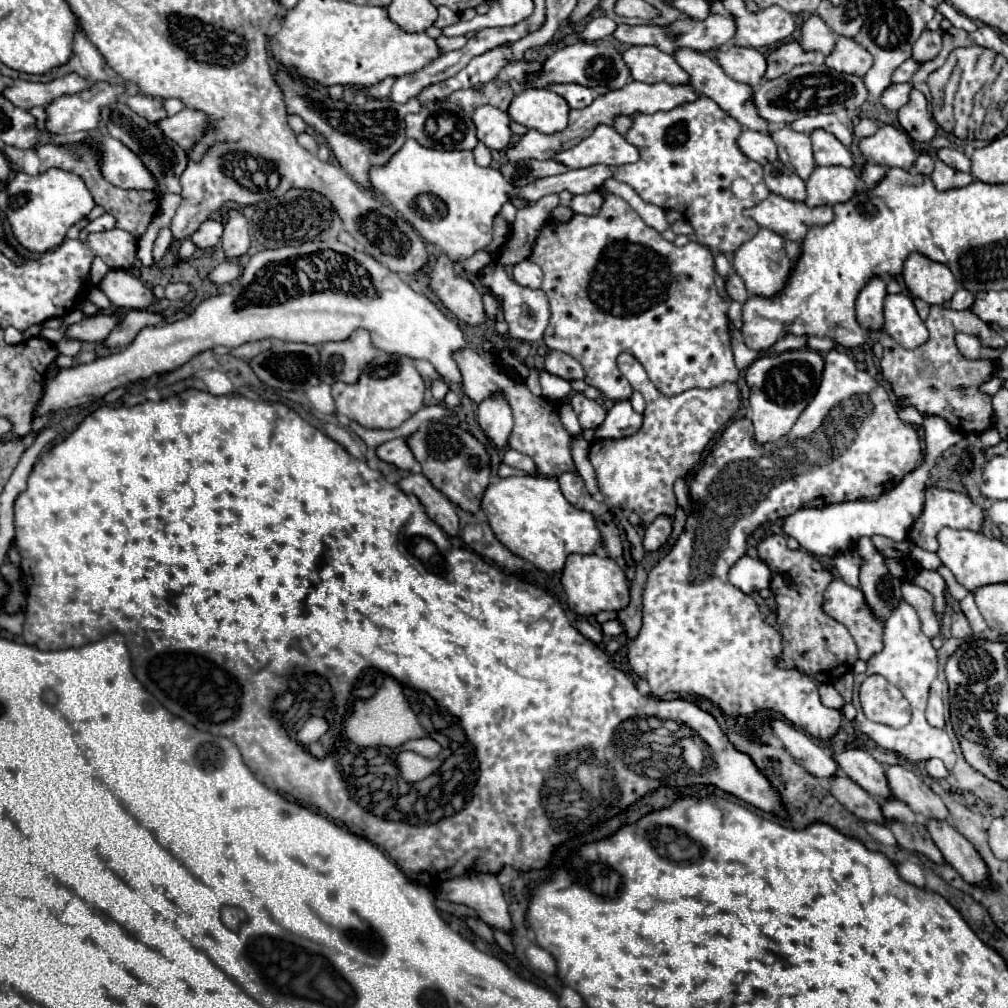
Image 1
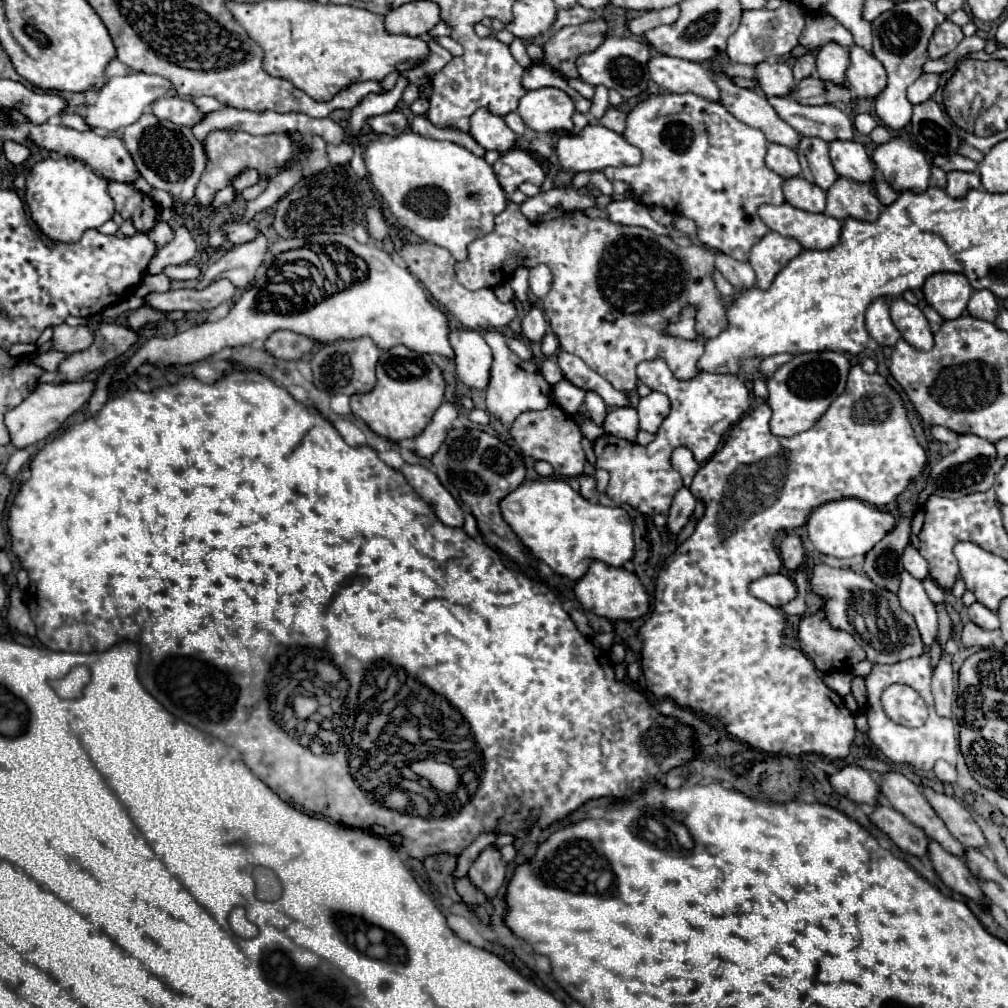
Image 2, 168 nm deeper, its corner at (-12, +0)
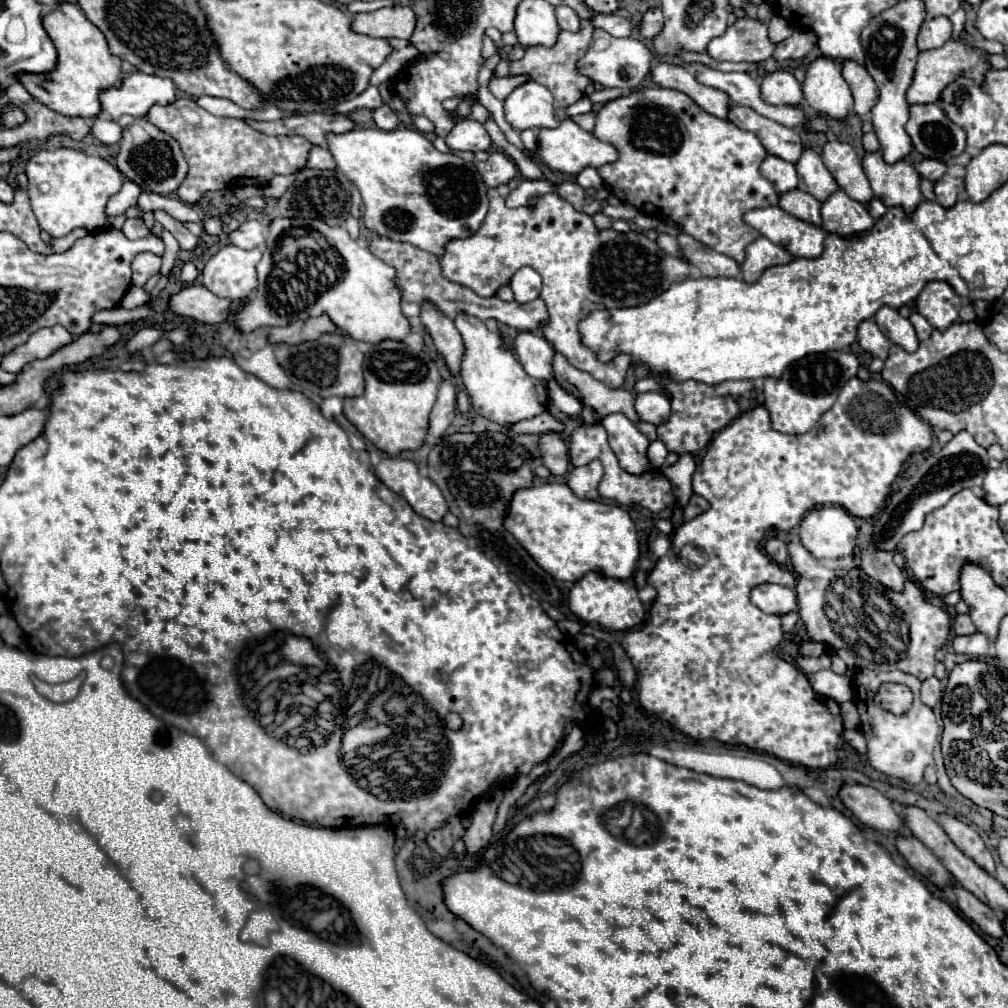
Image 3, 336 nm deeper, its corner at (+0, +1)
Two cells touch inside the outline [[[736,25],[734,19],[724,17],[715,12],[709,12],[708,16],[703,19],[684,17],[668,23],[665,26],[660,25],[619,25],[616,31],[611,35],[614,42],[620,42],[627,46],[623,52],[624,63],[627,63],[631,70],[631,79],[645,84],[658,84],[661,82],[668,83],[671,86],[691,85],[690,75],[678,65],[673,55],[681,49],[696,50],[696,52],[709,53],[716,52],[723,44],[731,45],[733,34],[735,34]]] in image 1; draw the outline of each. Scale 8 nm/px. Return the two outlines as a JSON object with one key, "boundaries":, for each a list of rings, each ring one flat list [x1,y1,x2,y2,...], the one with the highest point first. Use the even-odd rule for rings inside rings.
{"boundaries":[[[711,11,703,19,684,17,665,26,650,25,650,23,648,25,619,25,611,38,614,42,623,43,627,48,632,46,655,46,665,54,671,55,681,49,710,54,710,52,716,52,723,44,731,45,735,31,734,19]],[[655,46,629,47,623,52,623,59,631,70,631,79,637,82,664,82,671,86,691,85,690,75,678,65,676,58]]]}

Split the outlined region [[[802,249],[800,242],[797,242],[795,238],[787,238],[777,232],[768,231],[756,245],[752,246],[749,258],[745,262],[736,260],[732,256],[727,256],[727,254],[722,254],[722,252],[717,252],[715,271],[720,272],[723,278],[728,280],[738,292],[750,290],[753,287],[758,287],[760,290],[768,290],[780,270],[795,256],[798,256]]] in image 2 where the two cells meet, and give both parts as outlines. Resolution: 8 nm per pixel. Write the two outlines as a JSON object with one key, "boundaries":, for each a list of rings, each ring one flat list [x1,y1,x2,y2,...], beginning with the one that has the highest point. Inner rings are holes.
{"boundaries":[[[768,231,752,246,747,261,755,273,755,287,768,290,780,270,800,254,803,247,795,238,787,238,777,232]],[[717,252,715,271,720,272,738,292,755,287,755,273,748,261,741,262,732,256]]]}

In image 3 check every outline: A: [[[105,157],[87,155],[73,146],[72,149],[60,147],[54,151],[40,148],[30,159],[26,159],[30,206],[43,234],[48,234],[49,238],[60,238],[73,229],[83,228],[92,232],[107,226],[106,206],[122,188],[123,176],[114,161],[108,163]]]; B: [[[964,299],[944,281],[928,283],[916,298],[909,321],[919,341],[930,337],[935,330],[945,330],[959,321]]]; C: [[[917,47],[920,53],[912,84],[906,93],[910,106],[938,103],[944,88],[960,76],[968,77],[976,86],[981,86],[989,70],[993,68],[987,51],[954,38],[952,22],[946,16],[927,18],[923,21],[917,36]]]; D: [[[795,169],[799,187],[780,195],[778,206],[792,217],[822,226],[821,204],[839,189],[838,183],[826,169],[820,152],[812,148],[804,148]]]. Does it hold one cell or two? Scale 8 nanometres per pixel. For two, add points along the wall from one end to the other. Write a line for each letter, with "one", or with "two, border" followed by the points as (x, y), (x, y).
A: one
B: two, border (914, 311), (916, 310), (935, 329)
C: two, border (953, 37), (950, 37), (937, 48), (929, 48), (920, 52)
D: two, border (797, 189), (809, 193), (820, 204)

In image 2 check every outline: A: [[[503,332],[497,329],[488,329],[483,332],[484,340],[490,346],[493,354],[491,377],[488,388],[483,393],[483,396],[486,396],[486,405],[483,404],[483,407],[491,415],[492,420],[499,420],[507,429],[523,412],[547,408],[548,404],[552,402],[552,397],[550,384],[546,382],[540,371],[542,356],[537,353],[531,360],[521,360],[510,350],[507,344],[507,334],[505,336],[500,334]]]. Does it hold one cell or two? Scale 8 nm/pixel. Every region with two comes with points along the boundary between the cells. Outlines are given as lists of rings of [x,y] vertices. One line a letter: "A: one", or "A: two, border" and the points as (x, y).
A: one

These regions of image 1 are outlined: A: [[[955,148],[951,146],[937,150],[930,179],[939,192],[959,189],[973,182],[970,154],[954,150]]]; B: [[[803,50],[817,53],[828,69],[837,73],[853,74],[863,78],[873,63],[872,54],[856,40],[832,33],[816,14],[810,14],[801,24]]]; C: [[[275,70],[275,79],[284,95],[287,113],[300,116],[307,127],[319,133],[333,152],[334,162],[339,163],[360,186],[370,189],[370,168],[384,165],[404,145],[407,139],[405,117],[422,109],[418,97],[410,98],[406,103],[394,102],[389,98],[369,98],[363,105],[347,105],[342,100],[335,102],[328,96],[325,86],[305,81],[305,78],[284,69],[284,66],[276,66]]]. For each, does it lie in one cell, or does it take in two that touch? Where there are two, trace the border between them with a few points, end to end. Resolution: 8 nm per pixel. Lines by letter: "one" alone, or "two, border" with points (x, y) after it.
A: two, border (936, 158), (939, 158), (954, 169), (970, 173)
B: two, border (839, 36), (831, 52), (823, 58)
C: one

